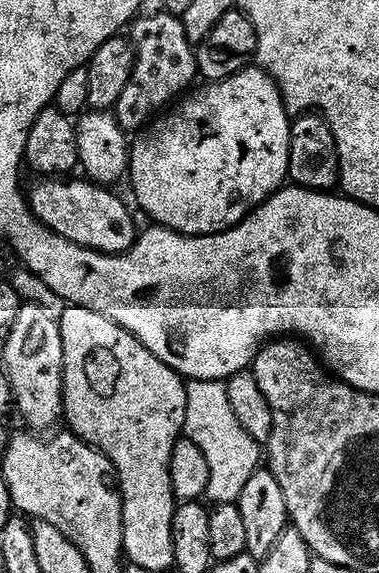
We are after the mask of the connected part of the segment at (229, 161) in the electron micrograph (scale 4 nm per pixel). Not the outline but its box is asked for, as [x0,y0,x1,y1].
[127,67,292,237]

